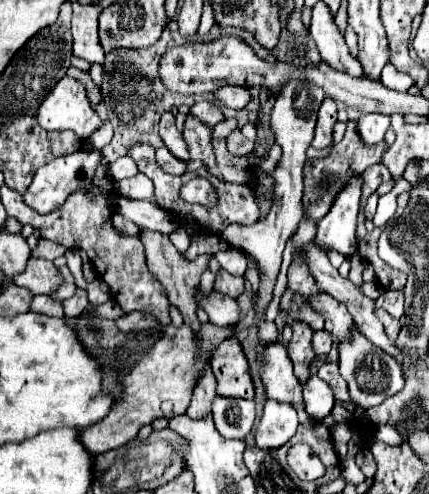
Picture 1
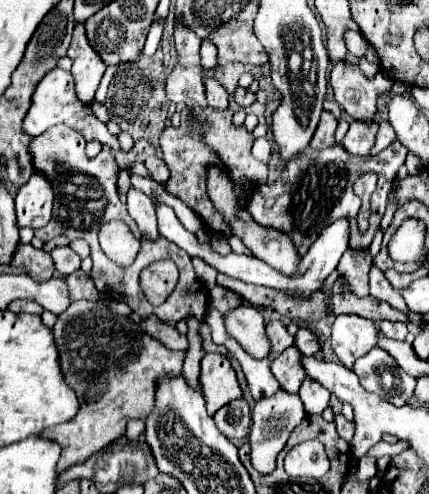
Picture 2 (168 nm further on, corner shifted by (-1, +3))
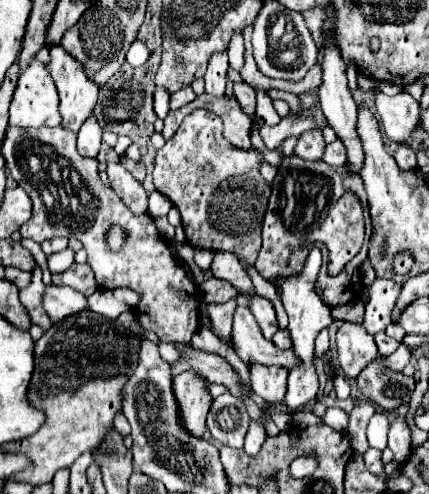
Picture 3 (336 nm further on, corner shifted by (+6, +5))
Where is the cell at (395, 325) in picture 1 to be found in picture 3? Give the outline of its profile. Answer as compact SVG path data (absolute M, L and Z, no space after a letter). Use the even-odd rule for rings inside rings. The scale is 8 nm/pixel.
M378 333L374 339L376 339L376 345L378 345L378 355L380 357L392 355L392 351L396 351L396 347L400 345L396 339L390 339L386 333Z

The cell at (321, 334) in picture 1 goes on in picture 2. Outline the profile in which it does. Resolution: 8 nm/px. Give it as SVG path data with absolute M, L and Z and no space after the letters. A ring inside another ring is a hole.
M299 329L295 335L295 345L303 355L315 355L321 351L317 335L313 335L309 329Z

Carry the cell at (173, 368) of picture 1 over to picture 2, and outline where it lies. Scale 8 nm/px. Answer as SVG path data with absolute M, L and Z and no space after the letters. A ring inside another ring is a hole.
M75 301L69 305L69 309L59 315L53 333L65 381L81 401L75 419L41 433L63 447L59 471L65 471L125 435L127 421L145 419L155 407L159 377L171 373L179 375L185 353L167 349L135 323L109 313L105 303L93 301Z

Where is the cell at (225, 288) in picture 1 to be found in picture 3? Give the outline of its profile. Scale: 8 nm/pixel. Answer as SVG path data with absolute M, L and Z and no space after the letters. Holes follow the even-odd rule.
M230 299L222 305L206 305L206 313L212 321L212 333L222 337L228 345L232 345L232 315L236 311L236 299Z

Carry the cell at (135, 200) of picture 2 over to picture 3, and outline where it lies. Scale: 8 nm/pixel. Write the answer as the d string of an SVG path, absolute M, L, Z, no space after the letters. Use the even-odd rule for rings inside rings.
M108 161L106 173L110 179L110 187L120 195L120 199L126 203L126 207L130 211L134 211L136 215L146 213L148 195L146 195L142 183L138 183L118 161Z

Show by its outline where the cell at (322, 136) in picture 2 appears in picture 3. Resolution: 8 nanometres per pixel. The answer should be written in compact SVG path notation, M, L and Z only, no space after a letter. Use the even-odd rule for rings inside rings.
M312 129L312 131L302 133L298 137L298 143L294 147L294 155L300 155L302 159L308 159L308 161L318 161L318 159L322 159L324 147L326 147L326 143L324 143L322 131Z

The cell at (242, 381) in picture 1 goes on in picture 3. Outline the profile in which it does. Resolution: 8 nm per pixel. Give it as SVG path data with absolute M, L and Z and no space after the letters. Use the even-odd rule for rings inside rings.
M184 371L172 379L172 391L176 391L176 401L180 401L180 423L184 423L184 429L190 435L202 437L206 415L212 405L206 381L192 371Z

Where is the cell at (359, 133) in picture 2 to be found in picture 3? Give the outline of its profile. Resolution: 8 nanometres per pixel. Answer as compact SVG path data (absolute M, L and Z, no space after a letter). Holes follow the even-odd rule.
M334 141L330 145L326 145L326 151L324 151L324 157L322 157L324 163L328 163L330 167L342 167L346 165L346 149L342 145L342 141Z

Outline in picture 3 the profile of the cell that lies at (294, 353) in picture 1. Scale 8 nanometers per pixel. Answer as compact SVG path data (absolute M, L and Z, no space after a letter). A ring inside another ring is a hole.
M250 365L252 389L266 403L282 403L284 401L286 379L288 379L288 369L284 369L284 367Z

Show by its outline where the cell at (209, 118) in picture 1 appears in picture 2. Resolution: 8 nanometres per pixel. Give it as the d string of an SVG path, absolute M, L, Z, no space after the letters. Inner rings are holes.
M215 79L205 81L205 95L207 95L207 105L211 109L227 109L227 91L219 85Z

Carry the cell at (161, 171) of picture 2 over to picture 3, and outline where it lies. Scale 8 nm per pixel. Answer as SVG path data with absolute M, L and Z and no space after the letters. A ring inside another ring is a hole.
M122 157L120 161L126 165L126 169L132 173L132 177L134 177L136 181L144 181L144 177L146 177L146 167L144 167L144 163L134 163L134 161L126 159L126 157Z

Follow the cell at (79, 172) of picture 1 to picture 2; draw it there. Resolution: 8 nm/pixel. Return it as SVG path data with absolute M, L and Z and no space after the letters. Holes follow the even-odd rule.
M35 171L29 183L19 187L15 195L17 225L33 227L33 229L47 225L51 219L53 201L55 201L55 193L51 181L45 177L45 173Z

